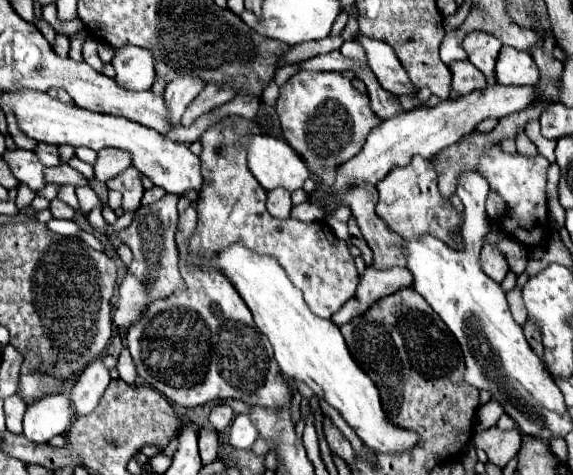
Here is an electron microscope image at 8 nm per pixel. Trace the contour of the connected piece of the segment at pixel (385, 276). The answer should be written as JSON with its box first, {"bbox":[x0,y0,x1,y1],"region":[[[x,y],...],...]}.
{"bbox":[331,266,413,326],"region":[[[369,266],[365,270],[365,274],[361,276],[355,296],[349,298],[343,304],[343,308],[331,316],[331,322],[337,326],[343,326],[343,324],[351,322],[355,316],[361,316],[363,312],[367,312],[367,308],[371,308],[371,304],[375,304],[383,296],[393,294],[399,288],[405,288],[411,284],[413,284],[413,276],[407,268],[375,270]]]}

